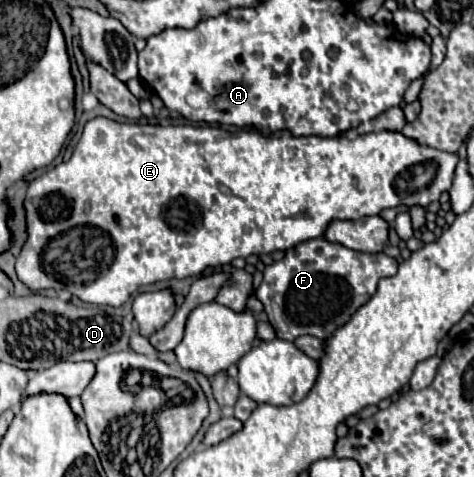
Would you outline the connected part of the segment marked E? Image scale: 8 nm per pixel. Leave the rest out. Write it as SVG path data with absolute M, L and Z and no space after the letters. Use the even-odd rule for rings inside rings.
M94 117L84 125L82 137L74 147L74 153L68 161L56 165L52 171L36 177L26 193L24 211L26 211L26 231L28 239L22 245L22 251L16 259L16 273L22 283L26 283L32 291L44 289L60 289L68 287L68 291L80 297L86 303L94 305L124 305L136 287L148 285L162 279L182 279L182 277L198 277L206 267L228 265L236 257L262 255L272 251L286 251L302 241L322 237L328 223L334 219L360 219L364 215L378 215L388 207L428 207L432 201L438 201L444 191L450 189L454 179L454 169L458 165L458 153L438 151L434 147L422 145L416 139L404 137L400 131L372 131L366 135L356 135L350 139L346 133L336 137L294 137L290 131L274 131L270 135L262 135L258 129L240 129L234 133L224 133L222 127L194 127L194 125L140 125L140 123L116 123L108 117Z

